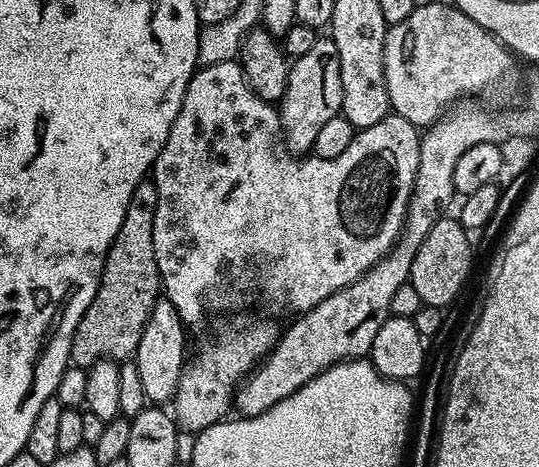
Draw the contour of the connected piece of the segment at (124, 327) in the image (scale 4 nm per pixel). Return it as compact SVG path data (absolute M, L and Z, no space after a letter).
M144 180L133 192L125 220L107 253L101 284L93 304L87 306L71 345L71 362L89 368L102 358L127 360L141 344L141 332L161 297L157 256L153 252L153 216L157 216L157 188L154 181Z

